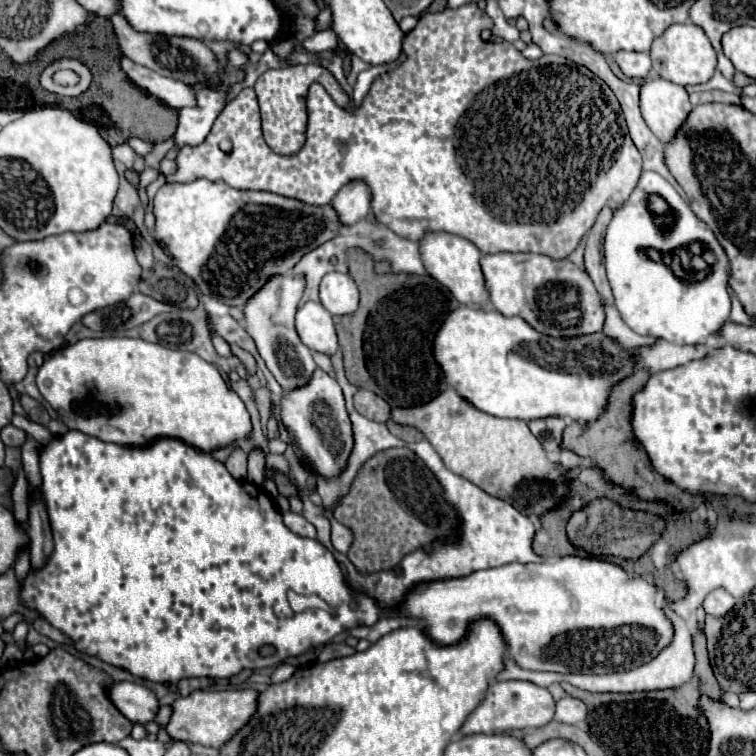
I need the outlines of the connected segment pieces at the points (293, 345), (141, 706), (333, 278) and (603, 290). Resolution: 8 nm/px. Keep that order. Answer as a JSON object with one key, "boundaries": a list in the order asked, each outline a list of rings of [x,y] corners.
{"boundaries":[[[[296,275],[270,277],[244,305],[244,329],[254,339],[266,367],[272,371],[276,381],[286,391],[306,385],[312,371],[316,369],[312,351],[300,341],[294,329],[294,315],[298,309],[298,301],[304,295],[304,289],[306,289],[304,277]]],[[[120,681],[106,689],[108,699],[132,723],[148,723],[158,711],[158,699],[144,685]]],[[[328,273],[320,283],[320,303],[332,315],[346,315],[358,309],[358,287],[346,273]]],[[[604,207],[600,211],[594,227],[590,229],[590,235],[586,241],[586,253],[584,253],[586,273],[592,277],[592,281],[594,281],[604,303],[614,303],[612,289],[608,285],[606,269],[604,269],[604,233],[606,233],[606,227],[610,221],[612,221],[612,209]]]]}

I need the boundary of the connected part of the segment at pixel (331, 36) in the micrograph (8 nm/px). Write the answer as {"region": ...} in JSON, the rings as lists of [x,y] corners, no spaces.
{"region":[[[324,29],[324,31],[318,31],[316,35],[312,35],[310,39],[304,39],[302,45],[310,53],[322,53],[322,51],[334,51],[338,47],[338,39],[332,29]]]}

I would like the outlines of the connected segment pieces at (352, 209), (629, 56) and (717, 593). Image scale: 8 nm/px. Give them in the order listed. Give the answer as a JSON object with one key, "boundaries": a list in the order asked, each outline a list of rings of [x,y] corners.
{"boundaries":[[[[352,181],[336,193],[332,207],[342,225],[354,225],[370,213],[370,191],[362,181]]],[[[618,51],[614,55],[618,67],[626,77],[644,79],[650,73],[650,55],[648,53],[636,53],[636,51]]],[[[714,589],[704,599],[706,613],[714,615],[714,617],[724,617],[724,613],[728,613],[732,609],[732,605],[734,605],[734,597],[724,589]]]]}

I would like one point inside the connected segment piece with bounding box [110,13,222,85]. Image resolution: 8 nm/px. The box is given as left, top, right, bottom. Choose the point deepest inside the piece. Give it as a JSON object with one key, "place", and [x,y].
{"place":[183,58]}

